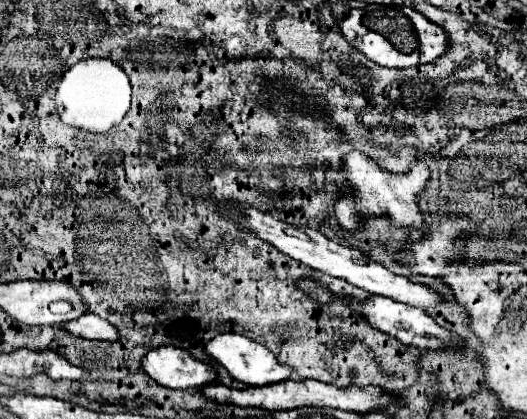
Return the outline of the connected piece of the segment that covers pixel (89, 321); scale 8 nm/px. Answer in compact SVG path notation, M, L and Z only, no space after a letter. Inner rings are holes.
M85 314L79 320L73 320L73 322L61 324L61 326L71 334L81 336L81 338L89 338L89 340L107 340L107 342L121 340L117 328L109 320L103 320L95 314Z

